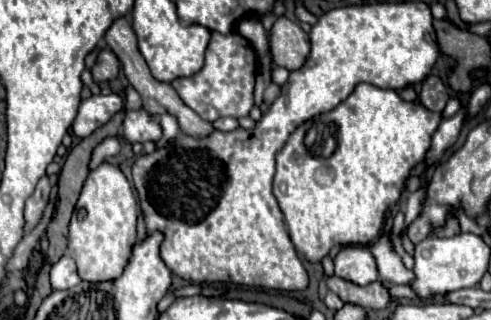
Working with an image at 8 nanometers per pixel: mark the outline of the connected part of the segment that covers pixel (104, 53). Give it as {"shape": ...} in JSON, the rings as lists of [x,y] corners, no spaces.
{"shape":[[[108,47],[102,49],[102,51],[98,53],[98,59],[96,59],[94,67],[90,69],[94,83],[102,83],[102,81],[114,79],[114,77],[118,75],[118,67],[120,67],[118,57],[116,57]]]}

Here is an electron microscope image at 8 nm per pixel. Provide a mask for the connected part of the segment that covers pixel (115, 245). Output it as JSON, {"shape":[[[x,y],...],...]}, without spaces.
{"shape":[[[102,163],[100,167],[90,171],[70,221],[66,249],[66,253],[76,261],[82,281],[112,281],[122,275],[136,243],[136,223],[138,205],[132,187],[120,167]]]}

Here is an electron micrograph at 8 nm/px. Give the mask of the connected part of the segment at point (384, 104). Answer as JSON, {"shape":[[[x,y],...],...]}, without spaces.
{"shape":[[[358,83],[354,87],[354,91],[336,109],[332,109],[330,113],[324,113],[322,117],[316,117],[316,119],[310,119],[310,121],[302,123],[290,135],[288,143],[284,145],[284,149],[276,155],[276,175],[274,175],[274,197],[278,199],[278,205],[282,209],[282,213],[284,213],[284,221],[286,221],[286,227],[288,227],[288,235],[290,235],[292,245],[296,247],[296,251],[300,251],[310,263],[320,263],[330,253],[330,249],[334,245],[370,245],[370,243],[374,243],[380,237],[380,229],[384,225],[384,219],[386,219],[388,209],[400,199],[400,193],[402,193],[402,187],[404,187],[404,181],[406,181],[408,173],[412,171],[412,167],[420,159],[424,159],[424,155],[426,155],[426,151],[430,147],[430,139],[432,139],[436,127],[440,125],[440,121],[442,121],[442,115],[440,113],[428,111],[418,101],[408,103],[396,91],[378,89],[378,87],[368,85],[368,83]]]}

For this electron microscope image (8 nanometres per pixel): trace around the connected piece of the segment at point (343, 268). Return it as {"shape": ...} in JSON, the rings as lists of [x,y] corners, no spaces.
{"shape":[[[344,247],[334,259],[336,277],[356,285],[370,285],[378,279],[376,259],[368,247]]]}

